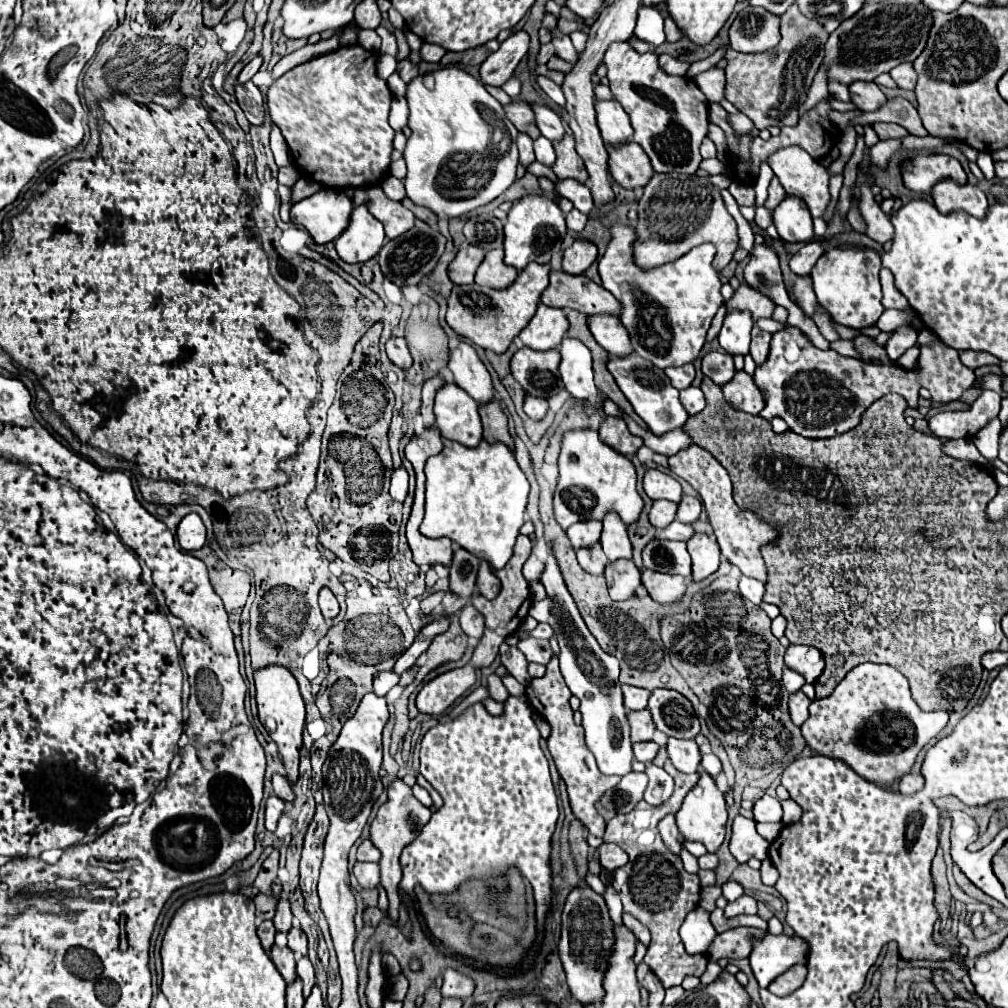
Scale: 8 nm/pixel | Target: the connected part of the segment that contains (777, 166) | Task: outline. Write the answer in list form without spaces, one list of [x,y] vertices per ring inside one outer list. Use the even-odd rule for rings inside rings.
[[[790,146],[790,148],[782,148],[782,150],[774,152],[774,156],[770,156],[768,164],[774,170],[774,174],[778,176],[780,184],[784,186],[784,190],[788,194],[792,194],[792,196],[802,198],[814,218],[826,214],[826,208],[830,204],[830,188],[828,188],[830,174],[822,164],[818,164],[814,158],[810,158],[808,152],[804,152],[798,146]]]

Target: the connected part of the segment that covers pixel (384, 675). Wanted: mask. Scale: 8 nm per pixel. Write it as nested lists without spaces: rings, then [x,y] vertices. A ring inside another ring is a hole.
[[[392,670],[390,672],[378,672],[376,676],[374,676],[374,694],[376,696],[386,696],[386,692],[392,688],[392,686],[396,686],[398,684],[398,674],[394,674]]]

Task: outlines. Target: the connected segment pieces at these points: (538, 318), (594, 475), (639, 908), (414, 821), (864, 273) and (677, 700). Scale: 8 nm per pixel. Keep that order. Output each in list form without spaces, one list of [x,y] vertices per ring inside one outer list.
[[[538,304],[536,314],[528,322],[528,326],[518,334],[518,338],[526,348],[544,352],[558,348],[566,330],[568,330],[568,320],[564,316],[564,310]]]
[[[570,430],[564,434],[560,452],[560,478],[554,492],[554,518],[568,530],[576,522],[584,520],[604,520],[608,512],[620,514],[626,526],[638,522],[644,500],[636,490],[636,470],[634,464],[604,444],[596,430]]]
[[[666,760],[664,770],[668,774],[672,774],[672,778],[676,782],[674,794],[660,806],[652,806],[646,800],[640,800],[632,812],[616,814],[606,826],[604,842],[618,844],[630,856],[630,862],[626,866],[614,870],[612,888],[620,894],[624,912],[632,914],[636,920],[640,920],[650,930],[652,940],[650,940],[650,946],[646,950],[644,962],[660,978],[664,988],[670,988],[670,986],[682,984],[684,976],[688,976],[688,974],[702,976],[706,966],[708,966],[708,956],[706,954],[688,954],[684,950],[684,944],[682,944],[680,934],[678,934],[678,928],[684,922],[686,914],[698,906],[700,878],[698,878],[698,874],[688,874],[684,870],[680,856],[676,856],[668,850],[668,846],[660,838],[658,828],[656,828],[658,822],[666,814],[670,814],[670,812],[676,814],[686,792],[698,782],[698,774],[678,772],[670,764],[670,760]]]
[[[394,780],[390,786],[388,786],[388,800],[380,806],[374,822],[372,822],[372,828],[370,828],[370,840],[378,846],[378,850],[382,852],[382,858],[380,858],[380,870],[382,870],[382,886],[384,890],[388,892],[388,900],[390,900],[390,906],[388,906],[388,918],[392,922],[398,920],[398,908],[400,908],[400,894],[398,894],[398,880],[402,878],[402,870],[400,870],[400,864],[398,864],[398,856],[402,852],[402,848],[422,830],[422,826],[426,824],[426,820],[430,820],[432,816],[432,810],[422,806],[414,796],[412,796],[412,790],[410,786],[402,784],[400,780]]]
[[[850,246],[850,248],[834,248],[826,250],[816,266],[812,268],[810,276],[814,282],[814,292],[818,302],[830,312],[830,316],[848,328],[868,328],[876,324],[880,314],[884,312],[884,306],[880,302],[880,278],[878,272],[882,268],[880,252],[868,246]]]
[[[656,688],[650,696],[648,710],[660,732],[674,738],[694,738],[700,732],[700,722],[690,700],[676,690]]]

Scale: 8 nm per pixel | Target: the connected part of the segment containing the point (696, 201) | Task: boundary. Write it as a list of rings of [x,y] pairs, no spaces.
[[[654,174],[638,200],[638,224],[634,242],[634,262],[638,268],[658,268],[674,262],[694,246],[710,242],[716,246],[714,268],[720,272],[738,248],[736,222],[728,214],[720,190],[708,178],[696,174]]]

